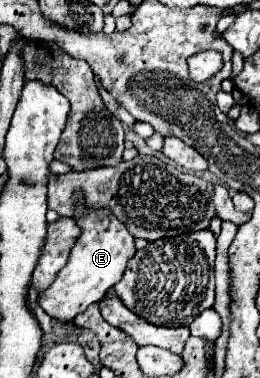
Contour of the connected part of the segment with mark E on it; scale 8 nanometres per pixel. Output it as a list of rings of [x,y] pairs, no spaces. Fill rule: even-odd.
[[[108,209],[92,211],[84,217],[76,217],[76,221],[82,227],[82,235],[72,247],[70,259],[60,269],[54,283],[38,297],[38,305],[52,319],[62,321],[62,323],[66,323],[66,315],[78,315],[94,301],[100,301],[106,295],[106,291],[112,289],[120,281],[128,261],[136,253],[134,237]]]

